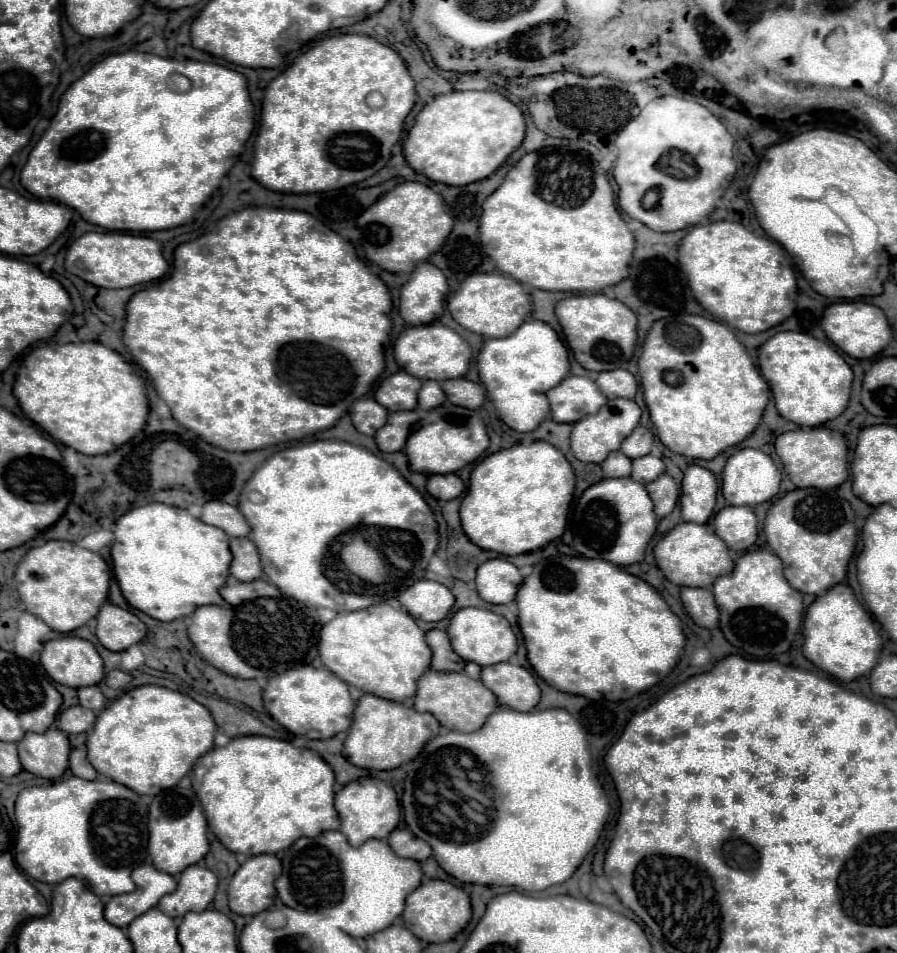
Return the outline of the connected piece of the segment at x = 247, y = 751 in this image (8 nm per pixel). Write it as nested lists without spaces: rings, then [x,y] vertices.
[[[245,735],[225,747],[213,747],[189,773],[203,805],[209,829],[233,853],[261,855],[291,847],[299,837],[317,837],[321,831],[339,829],[333,807],[333,769],[311,749],[297,749],[289,741]]]

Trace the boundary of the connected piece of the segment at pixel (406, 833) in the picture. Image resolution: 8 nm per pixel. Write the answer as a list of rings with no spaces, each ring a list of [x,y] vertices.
[[[395,829],[387,841],[399,857],[409,857],[415,861],[425,861],[431,857],[431,847],[425,841],[419,841],[419,837],[415,837],[409,829]]]

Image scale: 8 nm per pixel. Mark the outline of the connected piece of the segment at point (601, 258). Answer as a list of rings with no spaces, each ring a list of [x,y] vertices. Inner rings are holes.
[[[553,149],[527,153],[505,175],[503,185],[483,203],[479,239],[497,269],[519,283],[545,291],[601,291],[627,279],[635,237],[621,219],[605,171],[577,151]]]

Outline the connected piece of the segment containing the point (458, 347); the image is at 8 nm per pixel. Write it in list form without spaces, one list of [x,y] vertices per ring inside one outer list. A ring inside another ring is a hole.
[[[441,323],[407,327],[395,343],[395,361],[403,371],[411,373],[413,377],[445,381],[453,377],[463,377],[467,373],[469,361],[471,361],[471,347],[453,329]]]

